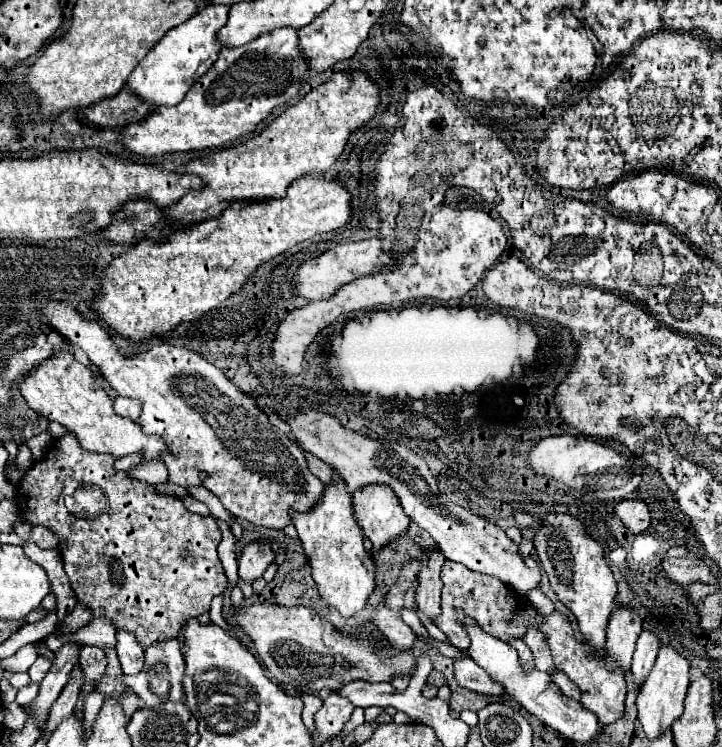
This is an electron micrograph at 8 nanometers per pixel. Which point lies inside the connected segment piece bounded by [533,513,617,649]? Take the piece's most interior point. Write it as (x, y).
(575, 563)

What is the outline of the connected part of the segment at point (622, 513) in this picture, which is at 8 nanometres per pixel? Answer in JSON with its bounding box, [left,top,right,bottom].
[615,499,651,533]

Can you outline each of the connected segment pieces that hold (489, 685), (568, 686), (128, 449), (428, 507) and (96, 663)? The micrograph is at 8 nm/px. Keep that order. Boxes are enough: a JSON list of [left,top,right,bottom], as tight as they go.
[[455,657,507,697],[553,671,581,701],[19,351,165,461],[285,409,543,593],[79,645,107,683]]

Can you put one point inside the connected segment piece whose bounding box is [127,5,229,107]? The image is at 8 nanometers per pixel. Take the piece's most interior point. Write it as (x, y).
(182, 57)

